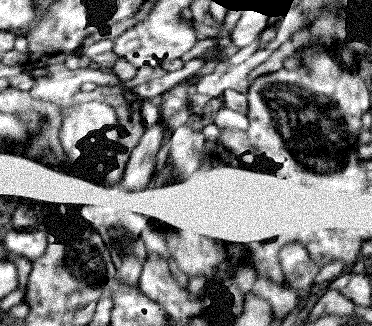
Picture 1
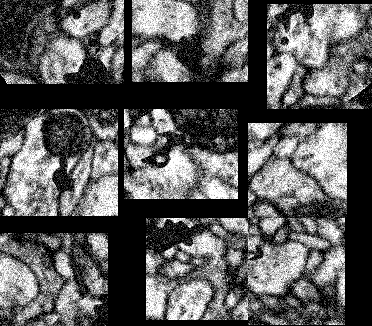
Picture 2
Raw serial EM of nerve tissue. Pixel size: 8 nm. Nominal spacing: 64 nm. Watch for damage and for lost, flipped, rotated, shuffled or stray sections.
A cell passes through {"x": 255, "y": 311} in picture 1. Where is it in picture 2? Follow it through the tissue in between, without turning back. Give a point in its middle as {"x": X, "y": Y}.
{"x": 235, "y": 257}

